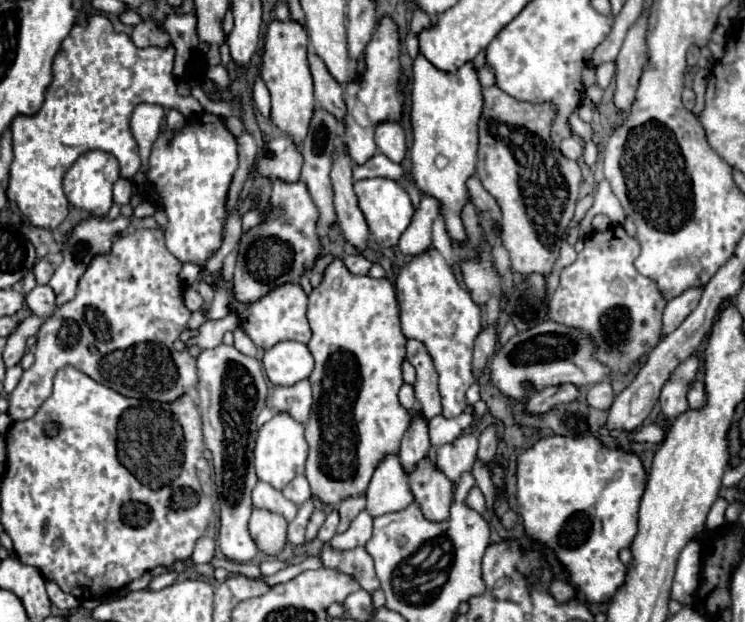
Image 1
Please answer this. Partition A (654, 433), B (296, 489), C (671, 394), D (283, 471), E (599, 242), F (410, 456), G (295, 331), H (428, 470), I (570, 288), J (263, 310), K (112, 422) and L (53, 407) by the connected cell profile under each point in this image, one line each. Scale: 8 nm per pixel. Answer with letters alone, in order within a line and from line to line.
A
B
C
D
E I
F
G J
H
K L

